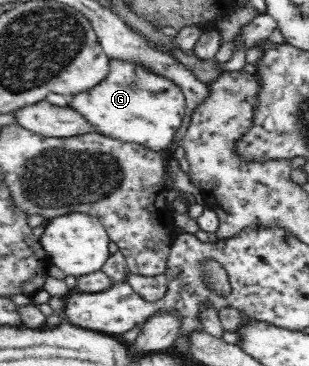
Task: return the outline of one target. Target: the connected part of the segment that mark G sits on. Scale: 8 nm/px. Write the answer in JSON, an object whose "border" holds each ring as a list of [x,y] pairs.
{"border":[[[110,58],[108,74],[97,86],[90,91],[78,95],[78,98],[68,98],[68,105],[72,108],[80,108],[76,112],[84,116],[84,119],[94,127],[98,133],[118,141],[144,145],[146,149],[164,151],[173,141],[178,132],[184,115],[186,114],[186,97],[176,83],[170,79],[156,74],[153,70],[121,58]]]}

